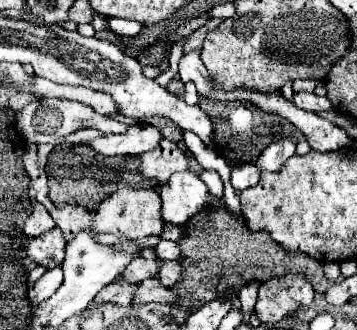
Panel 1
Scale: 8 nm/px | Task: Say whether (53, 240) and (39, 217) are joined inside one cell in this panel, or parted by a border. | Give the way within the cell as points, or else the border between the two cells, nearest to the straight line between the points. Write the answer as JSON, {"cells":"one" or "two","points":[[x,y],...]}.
{"cells":"two","points":[[27,238],[38,237],[39,235],[46,233],[49,229],[54,229],[56,227]]}

